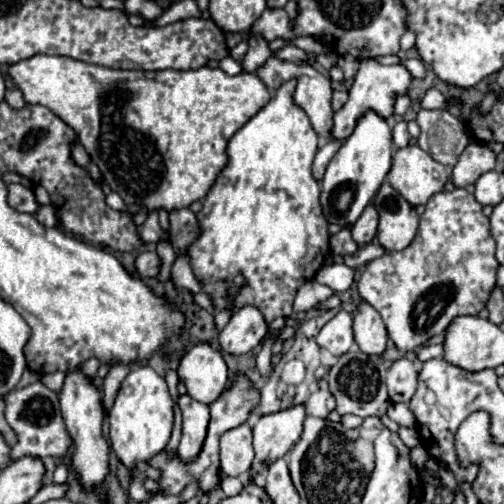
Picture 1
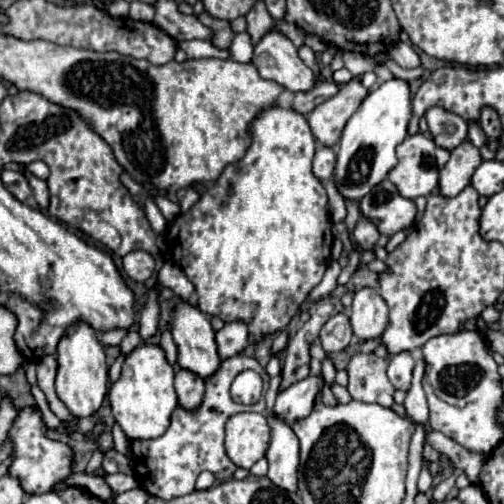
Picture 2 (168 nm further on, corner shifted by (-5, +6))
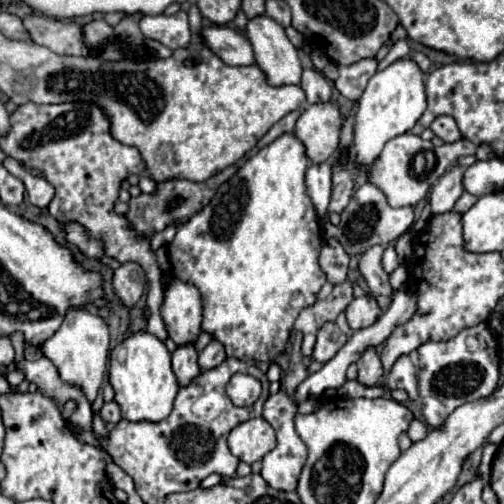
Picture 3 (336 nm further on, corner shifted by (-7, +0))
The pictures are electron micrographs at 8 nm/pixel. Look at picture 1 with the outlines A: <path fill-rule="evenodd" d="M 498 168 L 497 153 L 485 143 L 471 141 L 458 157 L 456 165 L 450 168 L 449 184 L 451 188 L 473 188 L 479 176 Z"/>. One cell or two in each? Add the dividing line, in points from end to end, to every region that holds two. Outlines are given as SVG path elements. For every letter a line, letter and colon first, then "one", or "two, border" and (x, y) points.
A: one

